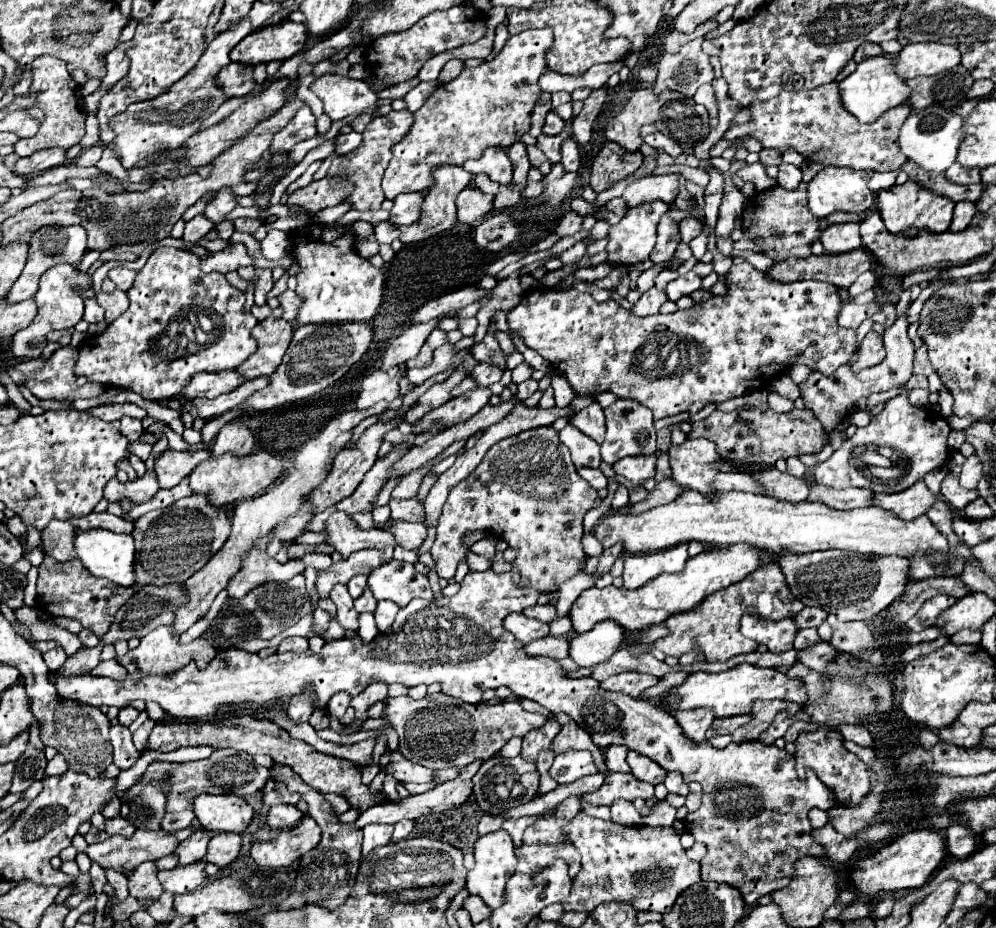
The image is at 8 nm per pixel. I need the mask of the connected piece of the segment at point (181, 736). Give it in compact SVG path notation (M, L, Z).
M239 714L234 718L224 719L217 722L166 722L166 724L156 724L150 738L148 738L148 750L158 750L158 752L172 752L180 746L200 746L208 744L216 750L220 748L234 748L240 752L246 752L253 756L265 754L274 758L278 764L290 766L308 786L322 794L340 794L344 796L350 806L358 812L364 812L370 806L376 806L378 802L386 802L388 796L384 792L372 792L370 786L364 786L360 780L360 774L354 772L354 764L336 756L320 754L314 752L314 748L302 740L290 738L286 730L276 726L270 720L256 720L248 715Z

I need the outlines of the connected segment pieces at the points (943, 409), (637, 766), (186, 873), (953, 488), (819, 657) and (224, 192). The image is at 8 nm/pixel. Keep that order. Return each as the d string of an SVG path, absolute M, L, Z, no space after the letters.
M940 388L940 400L938 400L938 406L940 406L940 414L944 418L950 418L954 412L952 412L952 406L954 406L954 400L952 400L952 394L946 390L946 388Z
M630 750L626 760L628 760L628 764L630 764L632 774L634 774L638 780L648 782L648 784L652 784L652 786L664 782L664 778L666 778L666 770L660 768L660 766L658 766L656 762L652 762L650 758L646 758L646 756L642 756L642 754Z
M200 860L200 862L192 862L188 866L176 866L172 870L160 870L158 880L166 892L182 894L182 892L194 890L196 886L204 884L204 880L208 878L208 874L204 872L206 864L208 864L206 860Z
M950 472L950 474L944 478L940 494L942 494L944 500L948 502L948 506L950 506L952 510L958 510L958 512L960 512L968 502L972 502L972 500L978 498L978 490L966 490L966 488L962 488L960 482L958 482L958 476L956 476L954 472Z
M816 642L814 646L802 650L798 654L800 662L816 672L824 672L824 668L838 656L838 650L830 642Z
M222 188L214 194L214 198L206 204L204 208L204 216L212 222L212 224L220 224L226 220L226 214L230 214L236 208L236 194L232 192L232 188Z

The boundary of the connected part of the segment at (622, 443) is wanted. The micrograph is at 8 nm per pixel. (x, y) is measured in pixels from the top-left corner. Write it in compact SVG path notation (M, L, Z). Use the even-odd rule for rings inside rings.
M618 398L614 404L610 404L604 410L604 414L606 414L606 428L608 430L606 430L606 438L600 446L600 454L602 454L602 460L606 464L614 464L626 456L644 456L644 454L656 454L658 452L652 412L646 406L642 406L636 400Z

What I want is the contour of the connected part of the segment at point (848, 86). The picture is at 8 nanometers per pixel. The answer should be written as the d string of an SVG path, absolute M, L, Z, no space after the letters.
M874 56L874 58L866 58L864 62L858 64L858 68L844 78L840 84L840 96L842 96L842 104L846 106L846 110L850 114L854 114L860 122L874 122L882 112L900 106L908 100L908 94L912 94L912 90L908 90L908 84L896 74L894 62L890 56Z

